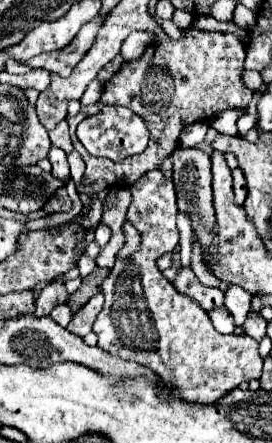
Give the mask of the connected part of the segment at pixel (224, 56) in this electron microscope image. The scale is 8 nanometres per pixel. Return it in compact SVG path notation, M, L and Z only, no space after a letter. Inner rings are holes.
M185 29L185 39L167 39L163 43L155 43L147 47L147 51L139 59L123 63L119 73L115 73L105 83L103 95L95 105L81 107L75 117L67 117L75 151L83 157L87 165L85 183L105 179L107 185L131 185L147 171L159 169L163 157L169 157L177 147L179 133L185 125L195 121L209 121L215 117L215 113L225 109L247 109L253 91L249 91L241 81L243 61L245 45L235 35ZM103 105L129 107L145 121L151 137L147 149L141 155L133 155L123 159L121 163L113 163L107 159L91 157L87 153L87 149L75 135L75 127L83 119L99 113Z

